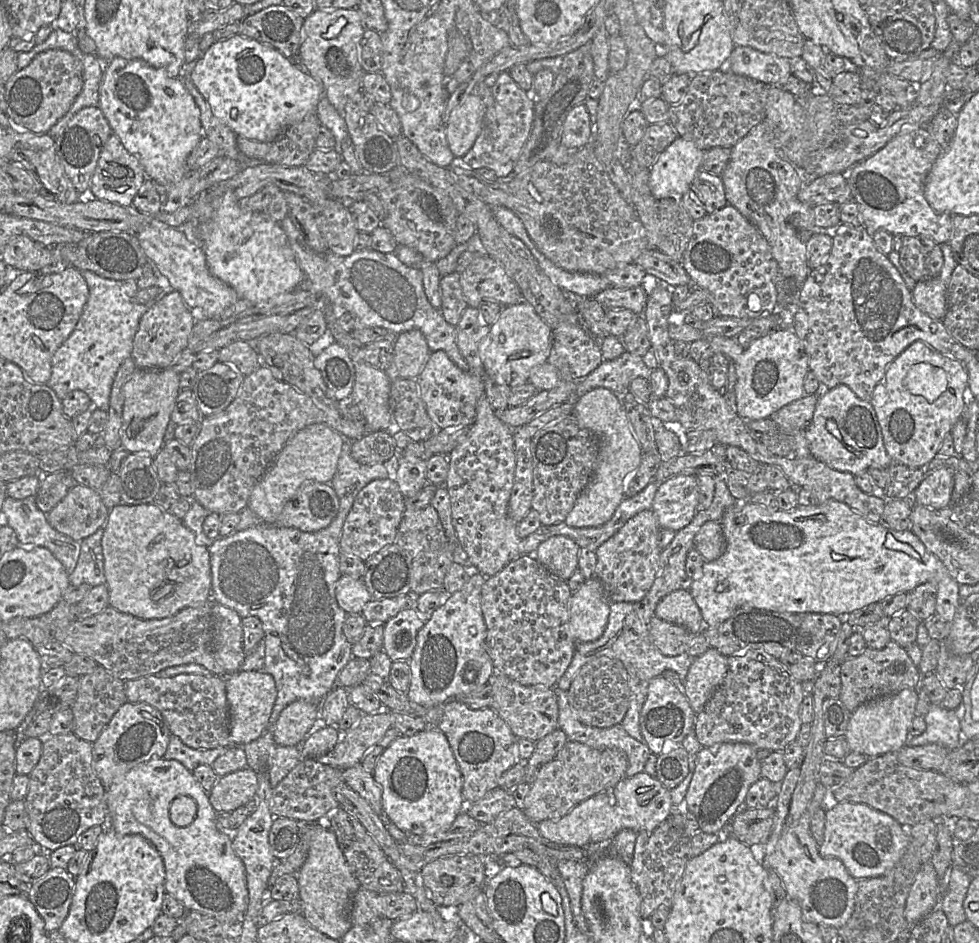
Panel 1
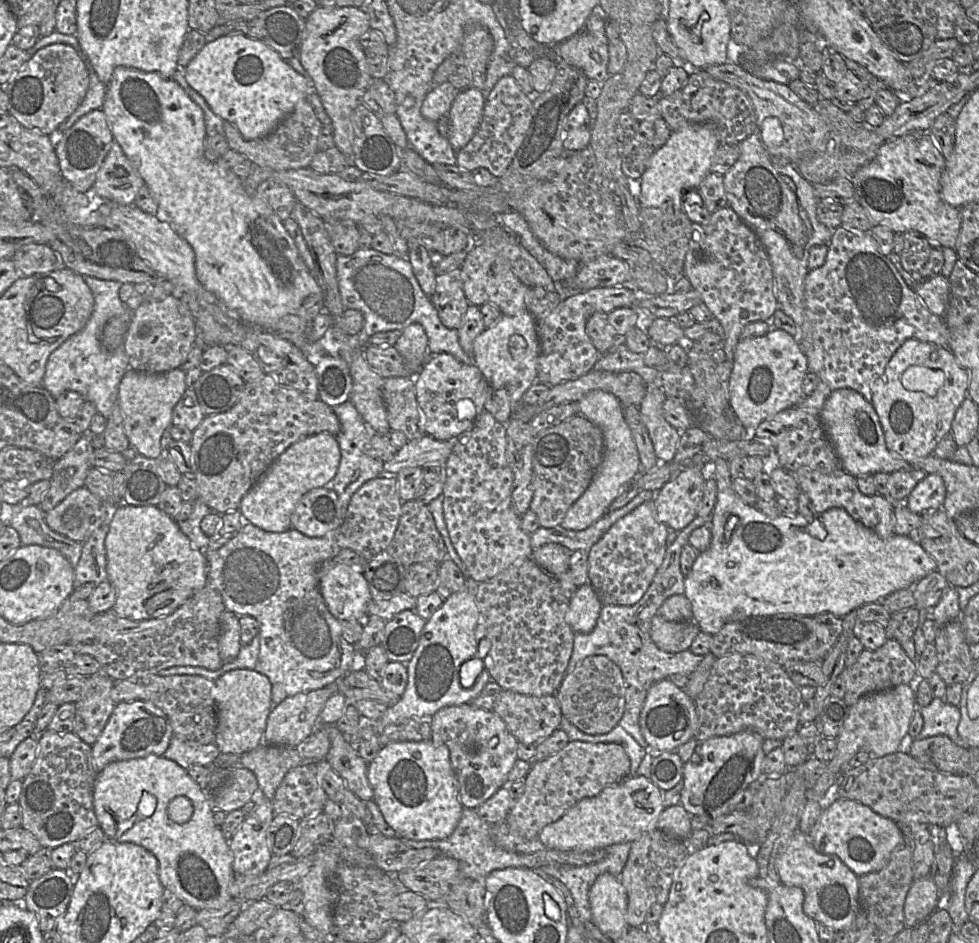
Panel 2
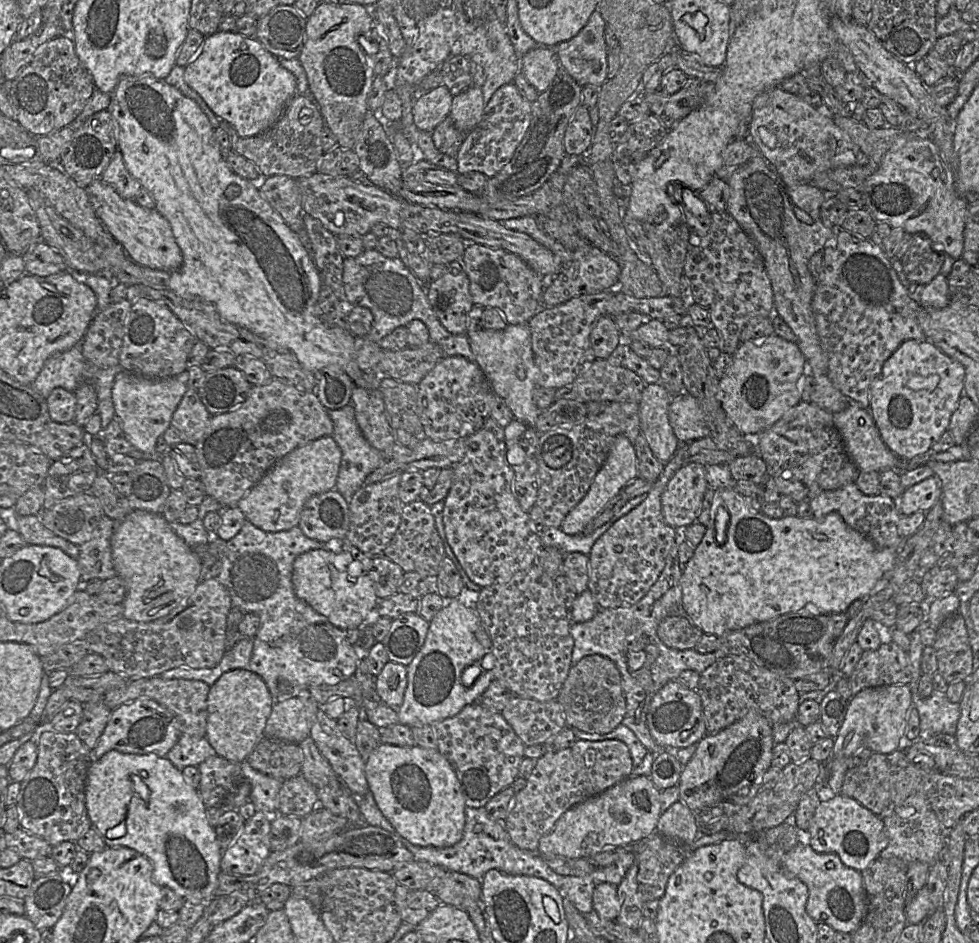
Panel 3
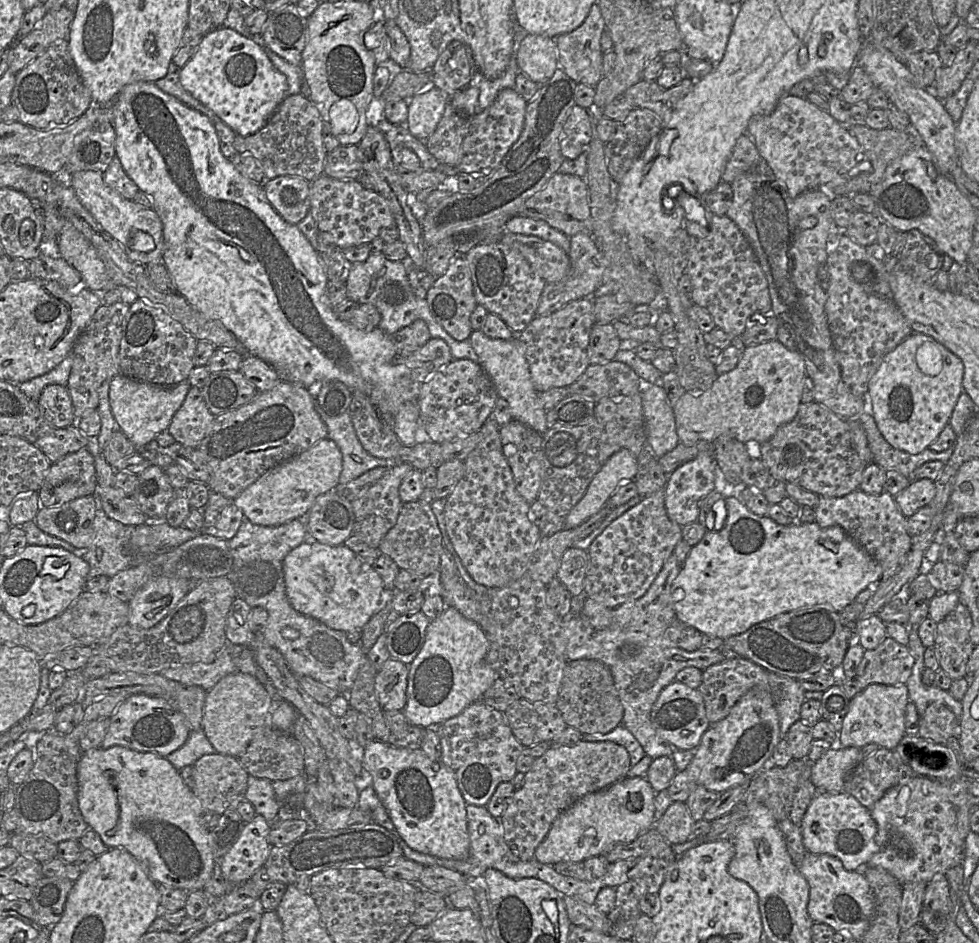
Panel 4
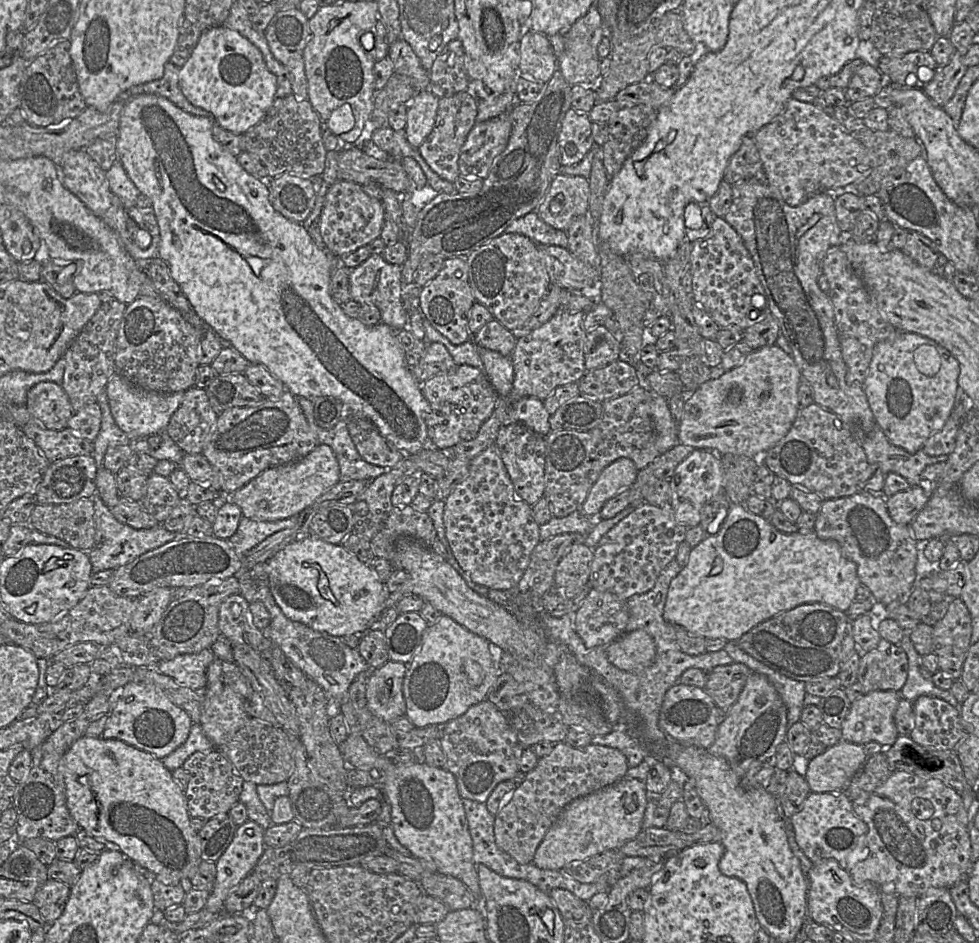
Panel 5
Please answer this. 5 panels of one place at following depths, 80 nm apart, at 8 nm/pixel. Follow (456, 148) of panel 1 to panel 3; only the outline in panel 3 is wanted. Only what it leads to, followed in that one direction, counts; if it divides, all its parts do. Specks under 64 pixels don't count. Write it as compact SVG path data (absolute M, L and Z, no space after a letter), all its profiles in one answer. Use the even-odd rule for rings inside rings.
M470 86L453 96L449 115L456 129L467 135L480 122L484 107L482 89Z

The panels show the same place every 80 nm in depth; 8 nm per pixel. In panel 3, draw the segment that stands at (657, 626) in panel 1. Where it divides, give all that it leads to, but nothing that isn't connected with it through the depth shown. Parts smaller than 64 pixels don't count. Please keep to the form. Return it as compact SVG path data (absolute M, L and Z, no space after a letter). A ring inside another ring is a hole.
M686 614L667 616L657 629L659 639L666 646L678 650L693 649L702 634L703 631L696 627Z

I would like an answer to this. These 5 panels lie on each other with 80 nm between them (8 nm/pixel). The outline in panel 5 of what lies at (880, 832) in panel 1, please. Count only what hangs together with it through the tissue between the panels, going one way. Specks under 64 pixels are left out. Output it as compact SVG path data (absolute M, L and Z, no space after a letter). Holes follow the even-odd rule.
M810 792L800 810L789 819L796 841L805 855L813 862L834 859L846 871L864 860L869 849L865 847L867 824L854 811L853 802L842 793Z

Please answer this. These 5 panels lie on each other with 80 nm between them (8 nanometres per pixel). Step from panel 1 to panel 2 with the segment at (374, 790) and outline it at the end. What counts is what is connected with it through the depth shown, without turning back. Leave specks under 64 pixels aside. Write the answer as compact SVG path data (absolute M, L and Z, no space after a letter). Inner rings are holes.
M336 725L321 727L326 728L331 742L326 760L358 798L365 802L372 800L374 792L367 777L368 763Z

